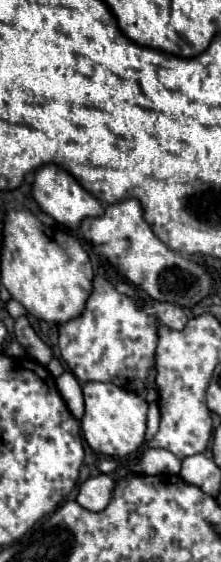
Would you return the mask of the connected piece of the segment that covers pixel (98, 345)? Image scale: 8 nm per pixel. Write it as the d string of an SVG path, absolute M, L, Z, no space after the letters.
M105 270L95 274L85 310L77 318L57 326L61 360L79 382L113 382L131 392L145 392L149 368L155 364L153 350L157 348L157 320L173 330L181 330L187 322L185 312L177 304L147 302L145 306L149 306L157 318L153 318L149 310L137 310L137 302L133 302L133 298L119 294Z

